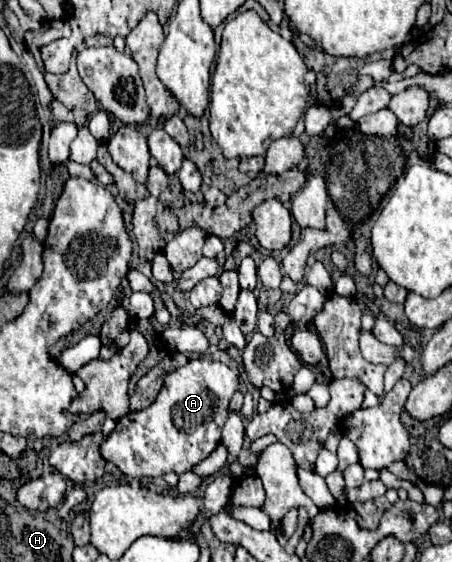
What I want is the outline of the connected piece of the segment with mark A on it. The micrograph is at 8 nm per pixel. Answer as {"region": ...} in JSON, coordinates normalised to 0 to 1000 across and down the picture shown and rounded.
{"region":[[[423,637],[409,651],[365,669],[361,690],[347,712],[308,733],[285,733],[259,747],[254,765],[223,790],[223,811],[250,822],[277,847],[361,847],[365,840],[414,840],[440,819],[454,819],[489,786],[489,762],[507,740],[507,715],[529,687],[529,669],[511,662],[493,644],[467,637]]]}

